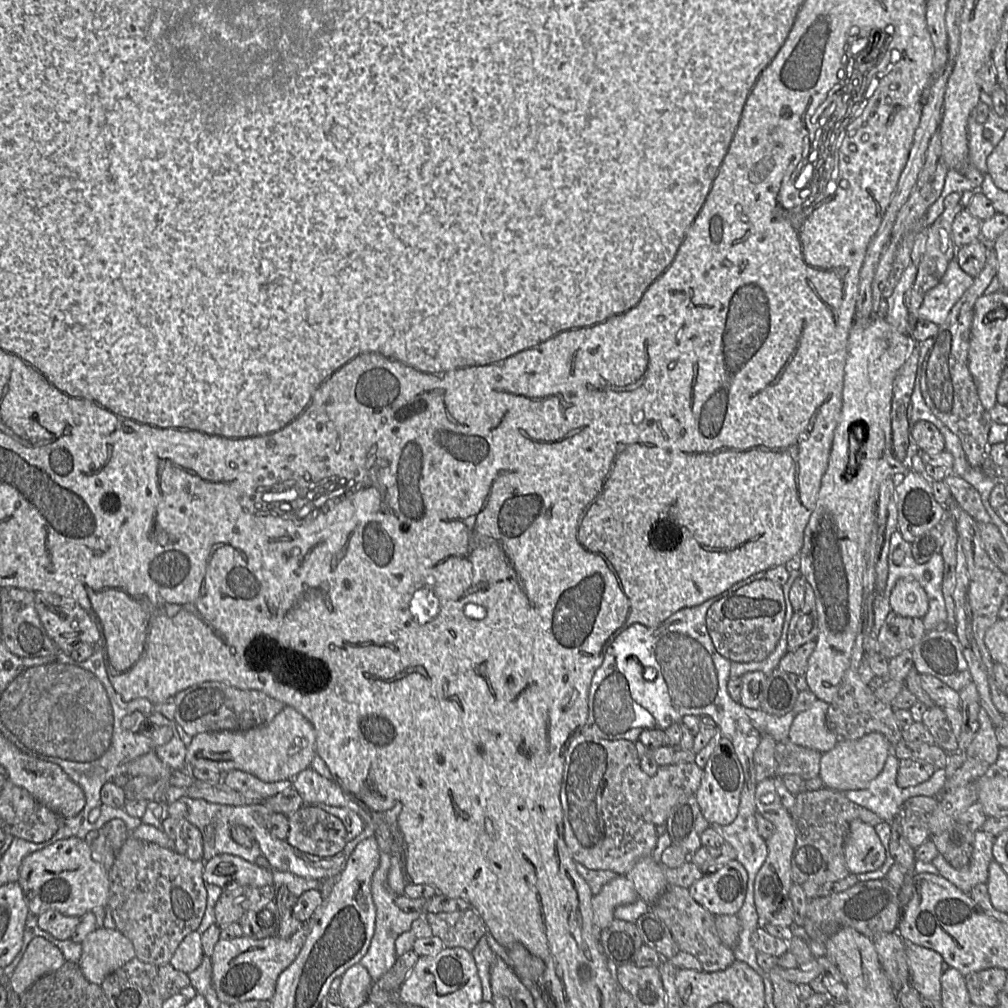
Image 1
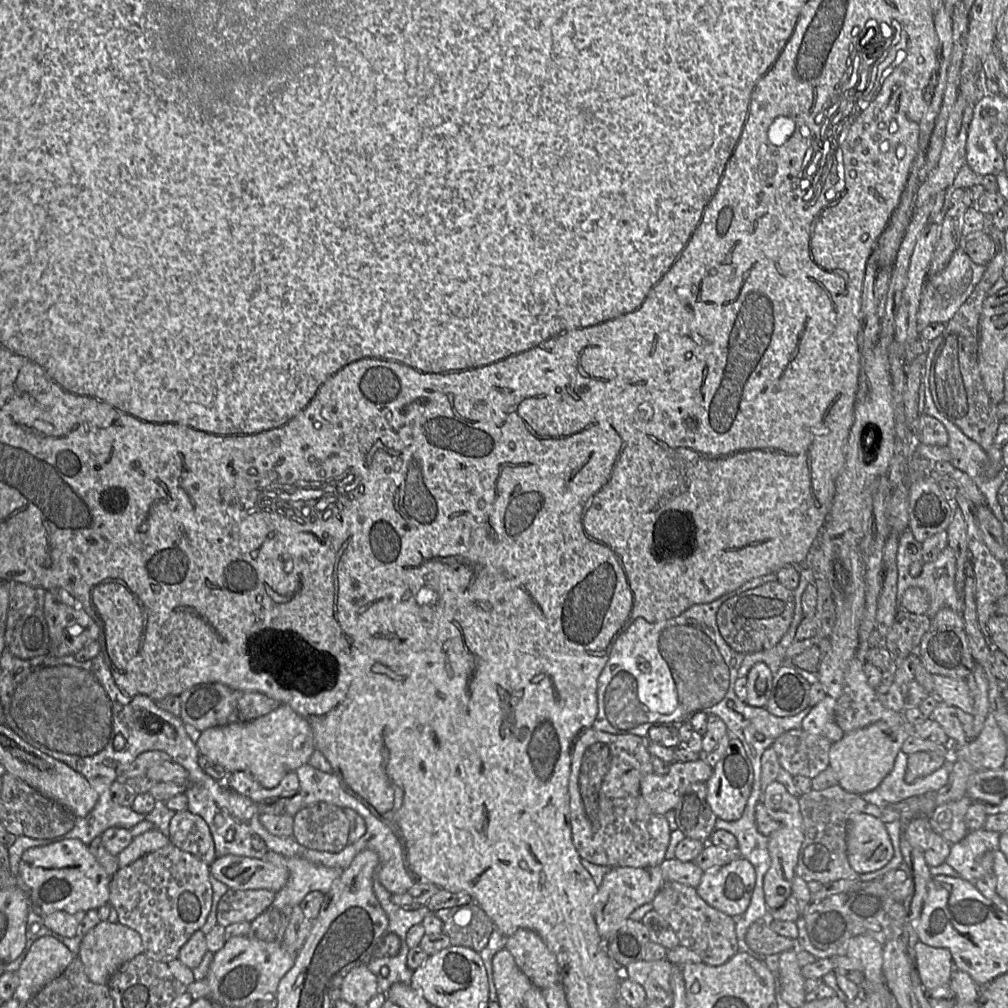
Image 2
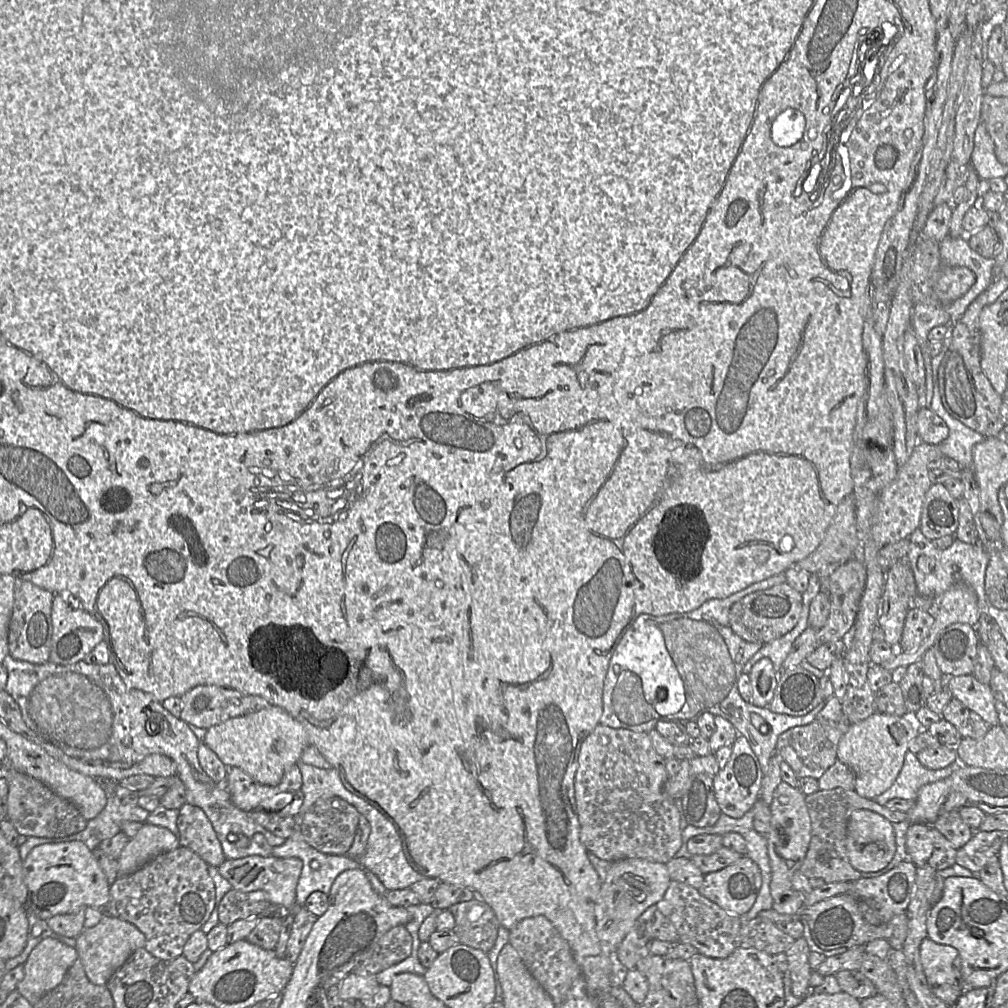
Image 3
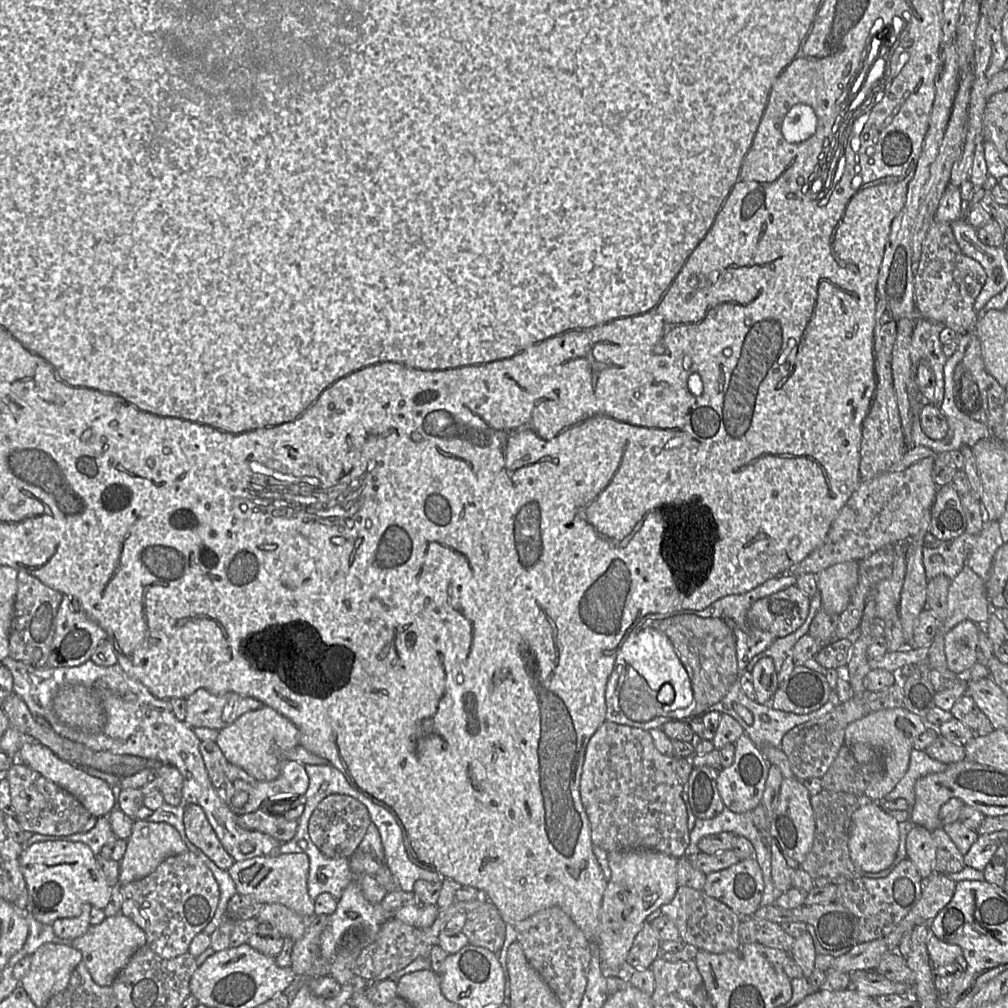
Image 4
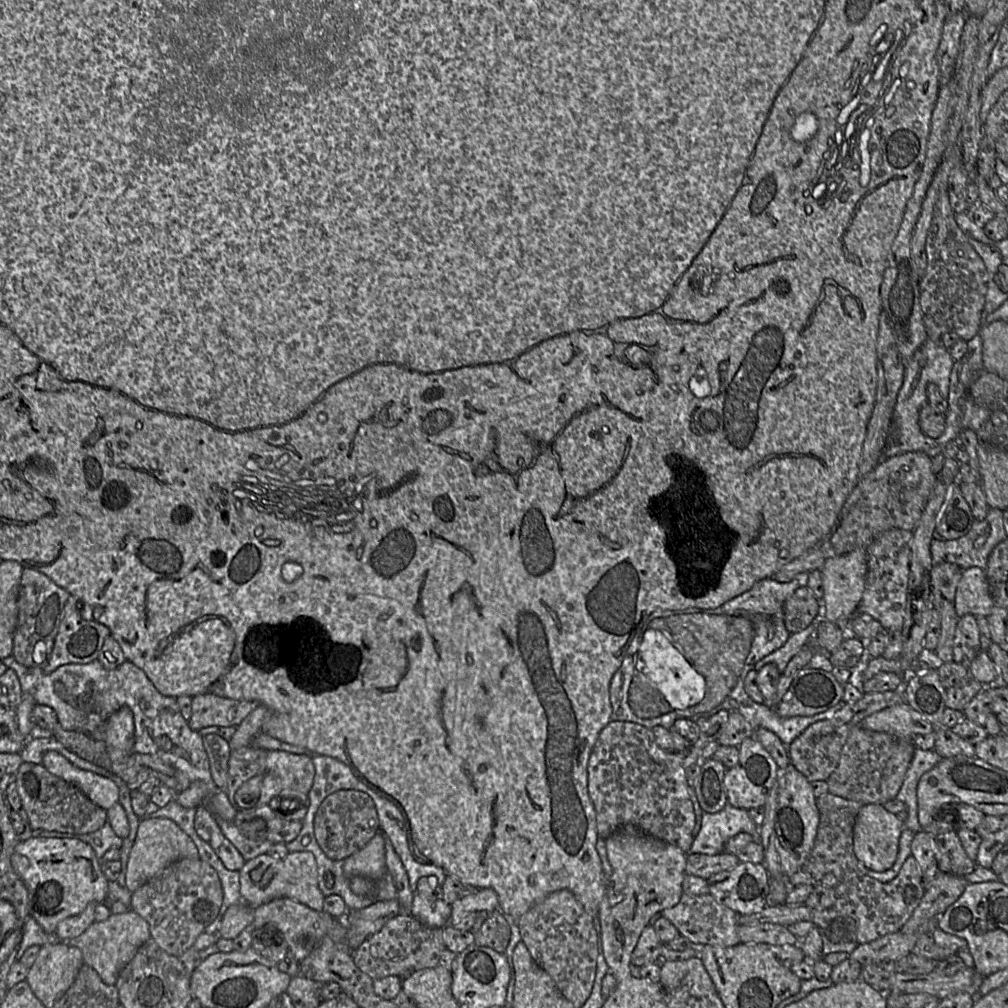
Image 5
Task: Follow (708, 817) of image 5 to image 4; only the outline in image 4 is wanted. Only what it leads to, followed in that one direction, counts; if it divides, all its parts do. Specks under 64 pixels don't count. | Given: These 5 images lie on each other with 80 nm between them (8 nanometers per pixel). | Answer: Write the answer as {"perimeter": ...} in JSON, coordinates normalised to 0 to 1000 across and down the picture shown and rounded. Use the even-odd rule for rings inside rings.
{"perimeter":[[[722,802],[706,813],[690,813],[688,822],[685,824],[685,837],[680,847],[685,849],[694,845],[692,835],[695,831],[715,825],[727,825],[732,829],[741,831],[749,842],[749,850],[752,855],[758,874],[758,884],[754,899],[768,898],[773,886],[767,878],[765,870],[765,851],[762,839],[760,839],[756,826],[747,816],[746,807],[729,807]]]}

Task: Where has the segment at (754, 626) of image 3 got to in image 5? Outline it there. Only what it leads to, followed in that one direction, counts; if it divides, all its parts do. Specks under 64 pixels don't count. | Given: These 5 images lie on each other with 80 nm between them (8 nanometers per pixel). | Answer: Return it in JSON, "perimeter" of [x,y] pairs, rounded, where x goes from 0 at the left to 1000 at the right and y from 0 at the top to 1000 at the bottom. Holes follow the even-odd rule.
{"perimeter":[[[795,581],[777,600],[780,624],[785,628],[793,627],[807,617],[814,614],[815,598],[800,581]]]}

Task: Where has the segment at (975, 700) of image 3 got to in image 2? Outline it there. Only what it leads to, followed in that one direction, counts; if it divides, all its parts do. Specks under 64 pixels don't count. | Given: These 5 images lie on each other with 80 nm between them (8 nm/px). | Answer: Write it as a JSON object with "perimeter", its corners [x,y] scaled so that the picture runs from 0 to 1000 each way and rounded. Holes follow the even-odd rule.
{"perimeter":[[[925,670],[926,687],[933,695],[965,708],[965,693],[957,674]]]}

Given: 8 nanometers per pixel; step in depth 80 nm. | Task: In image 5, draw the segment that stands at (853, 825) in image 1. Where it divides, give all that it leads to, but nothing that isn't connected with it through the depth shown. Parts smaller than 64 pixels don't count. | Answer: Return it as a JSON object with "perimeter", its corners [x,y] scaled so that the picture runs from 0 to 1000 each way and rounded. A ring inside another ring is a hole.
{"perimeter":[[[857,798],[849,811],[846,826],[846,843],[852,854],[861,862],[878,864],[884,861],[892,845],[893,828],[898,815],[888,807],[882,806],[875,798]]]}

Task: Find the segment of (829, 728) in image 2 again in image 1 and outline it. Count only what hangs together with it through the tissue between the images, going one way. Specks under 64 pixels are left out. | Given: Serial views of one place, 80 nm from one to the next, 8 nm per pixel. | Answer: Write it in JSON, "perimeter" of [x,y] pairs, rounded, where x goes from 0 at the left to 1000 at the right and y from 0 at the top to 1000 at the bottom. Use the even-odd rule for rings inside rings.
{"perimeter":[[[811,693],[805,700],[792,707],[784,721],[782,733],[791,739],[819,747],[826,743],[831,732],[819,717],[822,697]]]}

